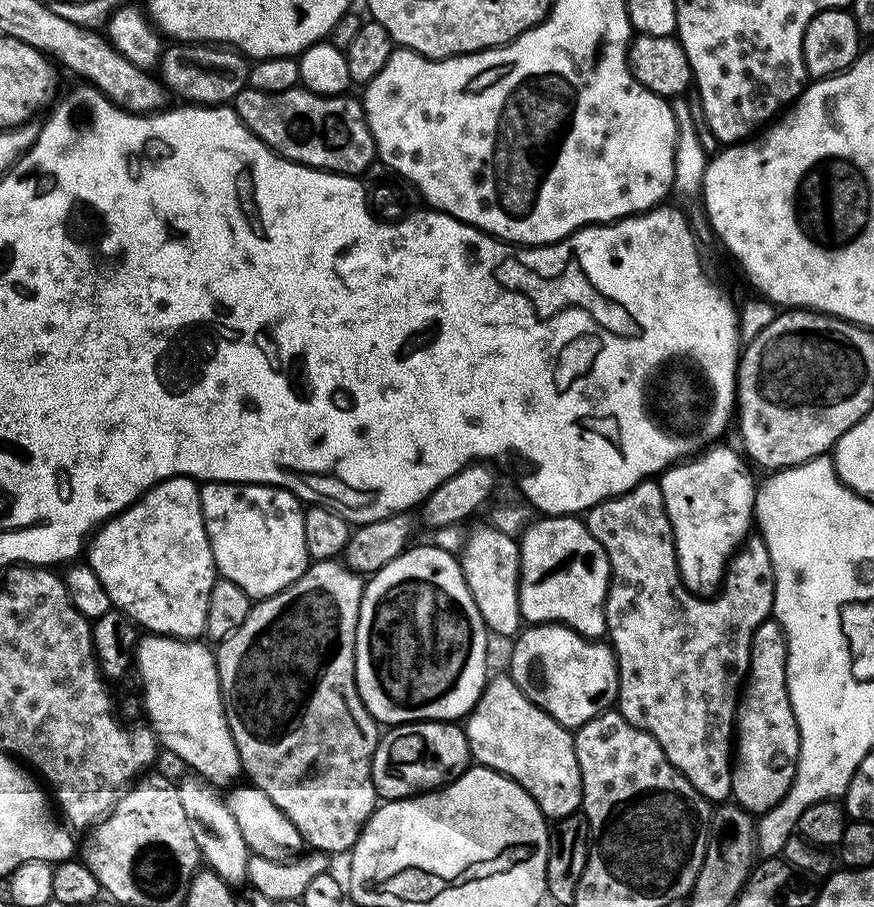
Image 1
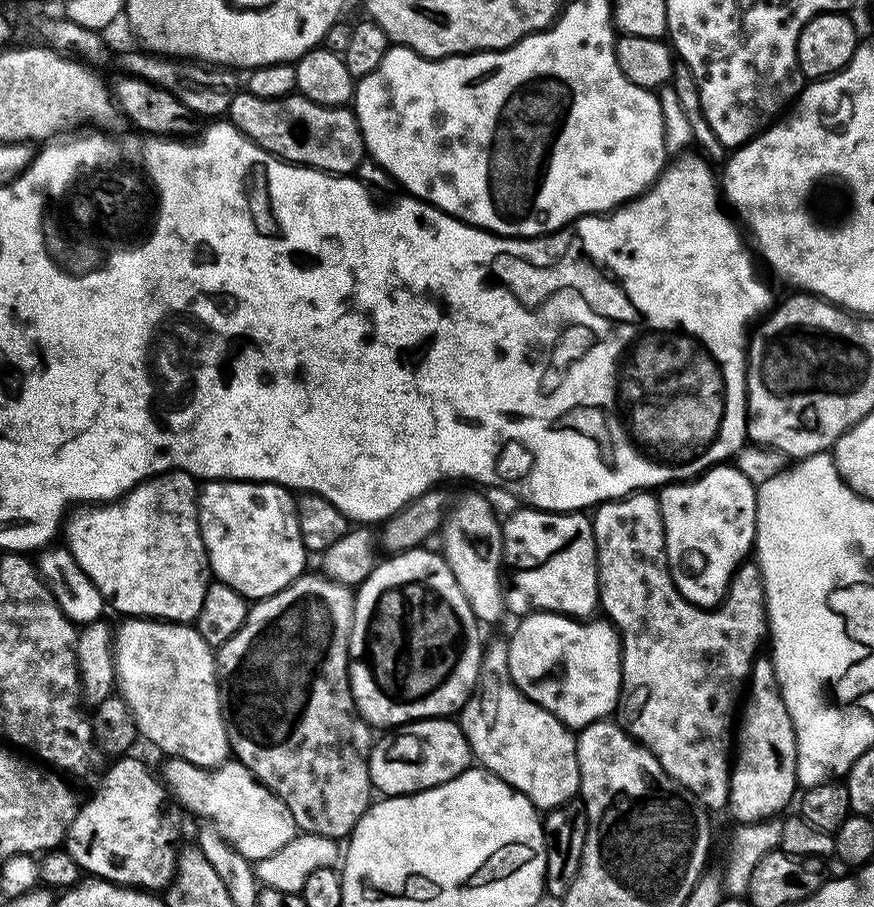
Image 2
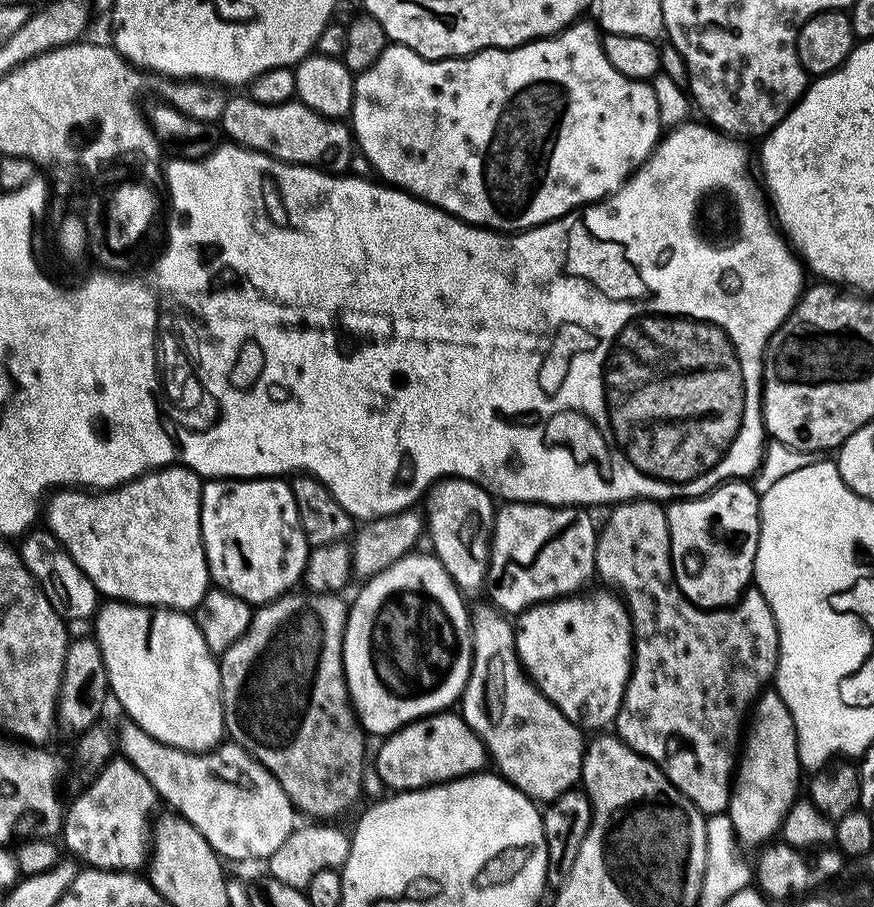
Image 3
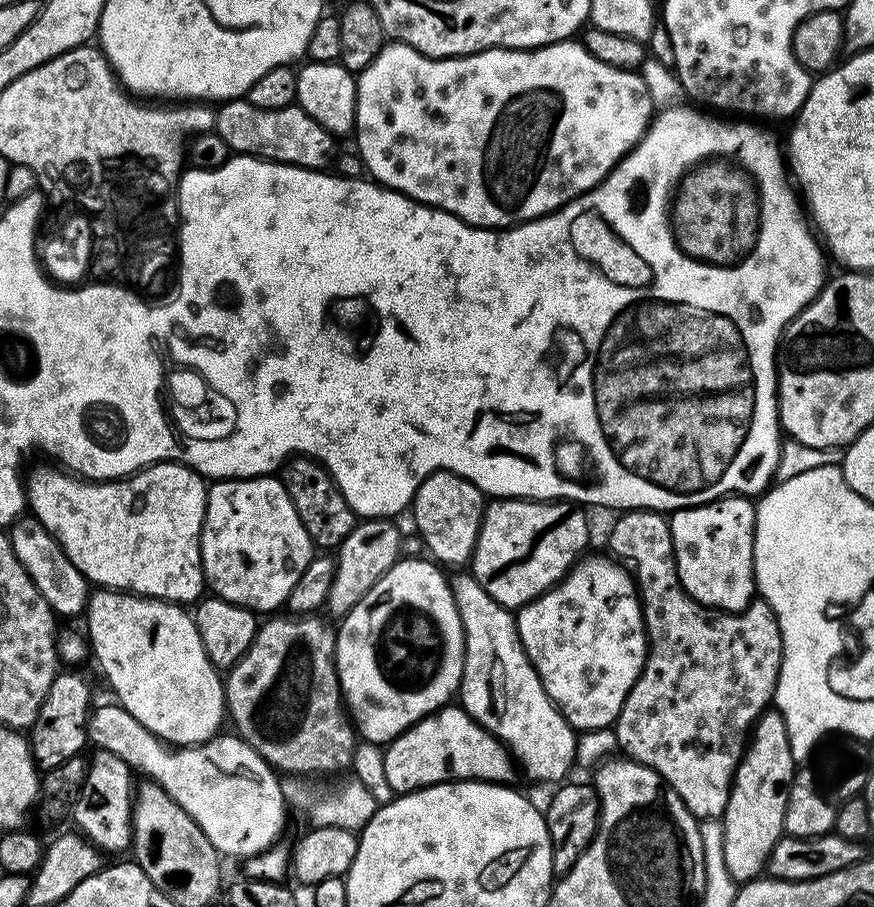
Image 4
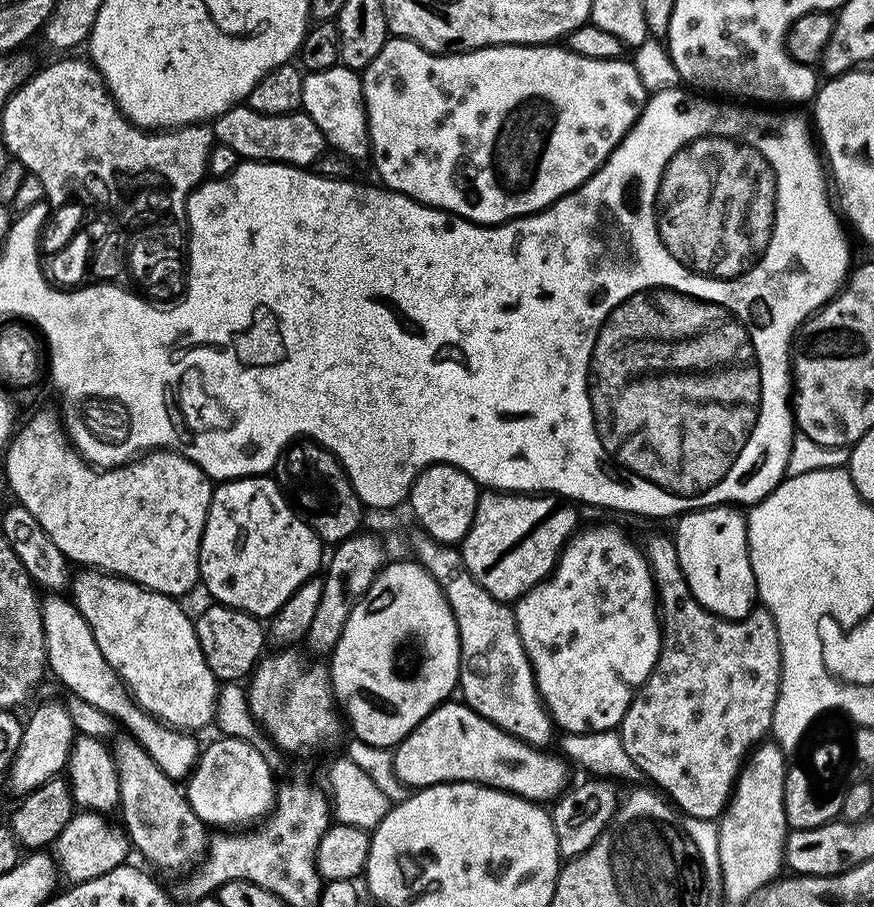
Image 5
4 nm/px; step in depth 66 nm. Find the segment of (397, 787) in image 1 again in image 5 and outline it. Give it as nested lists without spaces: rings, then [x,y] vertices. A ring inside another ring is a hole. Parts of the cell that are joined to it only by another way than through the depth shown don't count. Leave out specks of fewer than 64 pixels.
[[[452,703],[438,705],[401,744],[396,745],[392,766],[401,783],[412,790],[453,782],[483,784],[533,802],[555,801],[565,791],[569,783],[569,765],[559,755],[547,756],[544,753],[547,751],[494,726],[494,722],[482,718],[467,704]]]

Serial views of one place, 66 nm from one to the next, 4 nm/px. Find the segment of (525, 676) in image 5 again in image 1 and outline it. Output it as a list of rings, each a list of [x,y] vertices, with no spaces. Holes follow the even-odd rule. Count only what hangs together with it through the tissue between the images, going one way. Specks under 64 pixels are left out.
[[[489,675],[463,729],[471,759],[479,767],[493,768],[522,786],[549,821],[555,822],[581,811],[584,799],[582,774],[573,733],[530,702],[530,698],[518,690],[511,676]]]

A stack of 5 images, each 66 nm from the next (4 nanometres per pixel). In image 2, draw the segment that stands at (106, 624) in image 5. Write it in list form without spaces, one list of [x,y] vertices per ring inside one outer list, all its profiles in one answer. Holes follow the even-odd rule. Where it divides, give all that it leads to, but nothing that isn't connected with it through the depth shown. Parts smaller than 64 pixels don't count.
[[[128,618],[114,632],[116,683],[119,695],[136,720],[139,735],[169,757],[176,757],[200,768],[218,767],[230,756],[228,731],[220,710],[220,683],[216,681],[216,657],[213,648],[192,624],[174,624],[171,620]]]

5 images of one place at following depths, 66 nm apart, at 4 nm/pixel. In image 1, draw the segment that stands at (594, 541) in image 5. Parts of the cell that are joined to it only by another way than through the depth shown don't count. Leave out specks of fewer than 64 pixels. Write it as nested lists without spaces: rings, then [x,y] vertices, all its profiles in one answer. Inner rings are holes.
[[[534,624],[525,627],[511,644],[512,657],[508,660],[507,675],[512,677],[518,690],[522,690],[526,698],[530,698],[530,702],[538,705],[563,728],[581,728],[586,722],[590,722],[590,718],[599,716],[601,712],[611,709],[616,704],[620,672],[616,668],[616,654],[607,643],[580,636],[565,624]]]

